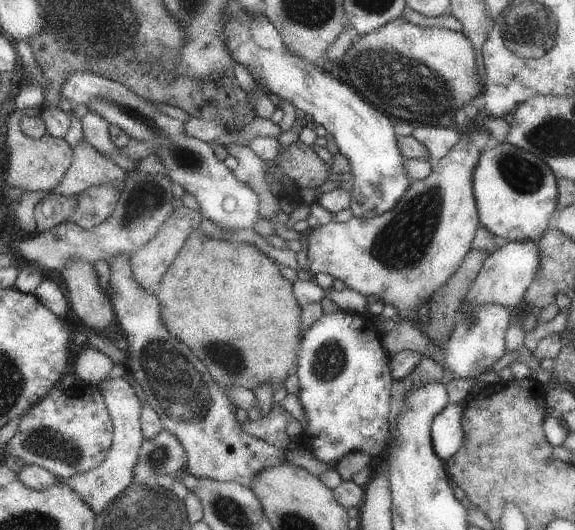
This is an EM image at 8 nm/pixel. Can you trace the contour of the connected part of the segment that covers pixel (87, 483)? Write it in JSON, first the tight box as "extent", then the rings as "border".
{"extent":[64,377,146,514],"border":[[[125,377],[109,378],[100,384],[99,388],[104,394],[109,414],[113,420],[114,437],[113,449],[109,456],[93,470],[64,479],[66,483],[96,514],[100,514],[110,502],[114,502],[124,490],[127,490],[134,483],[134,470],[139,460],[140,450],[146,441],[144,438],[141,415],[143,405],[138,398],[138,392]]]}

